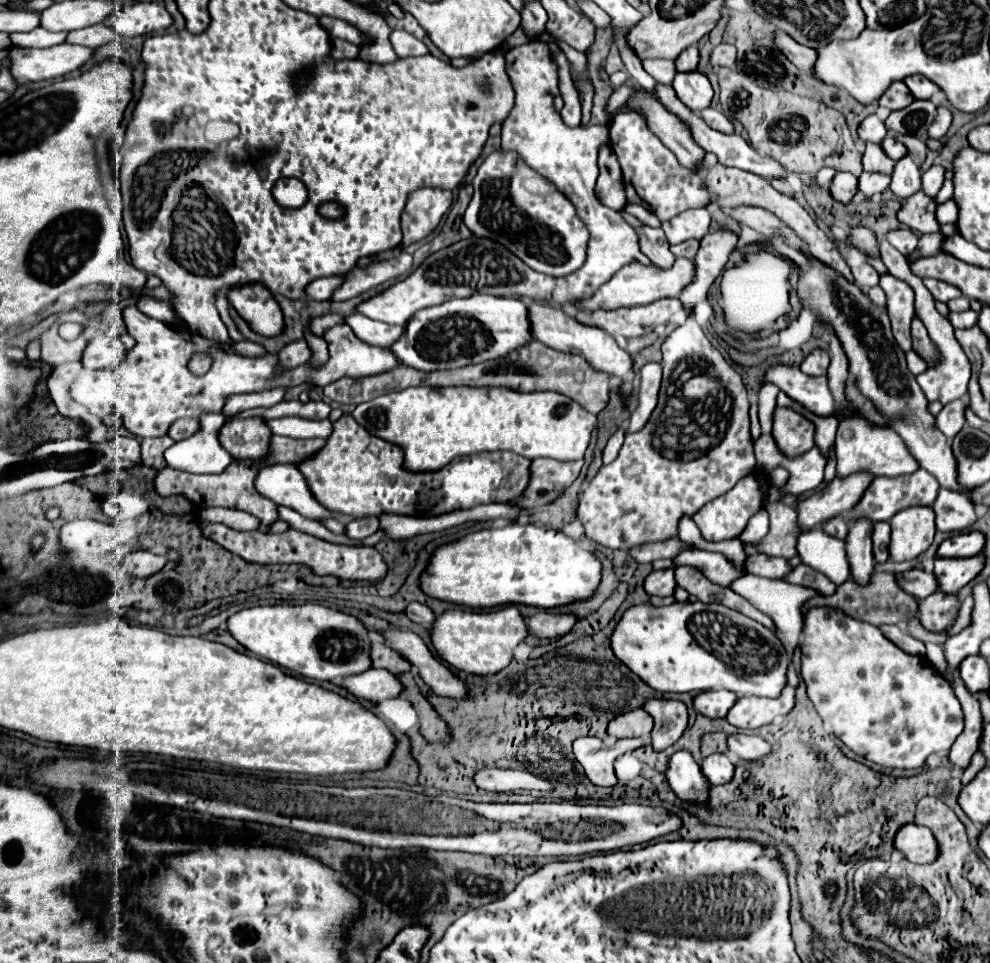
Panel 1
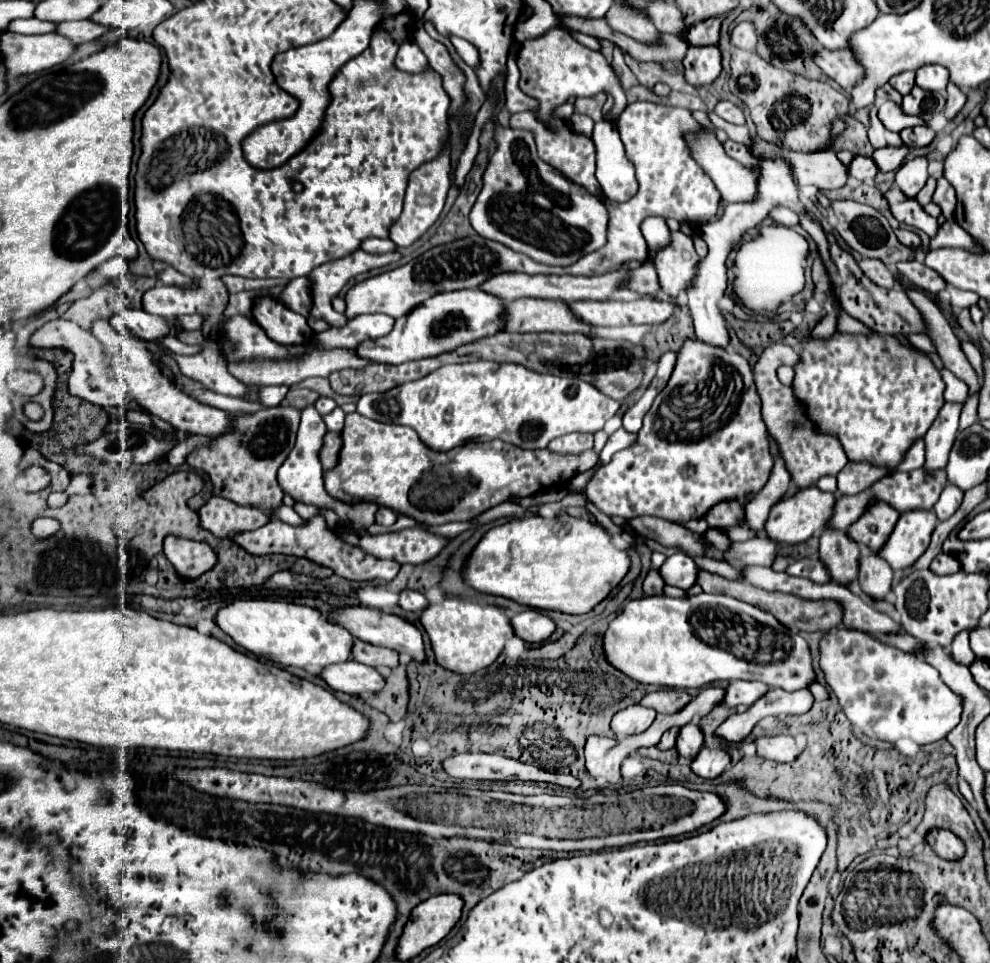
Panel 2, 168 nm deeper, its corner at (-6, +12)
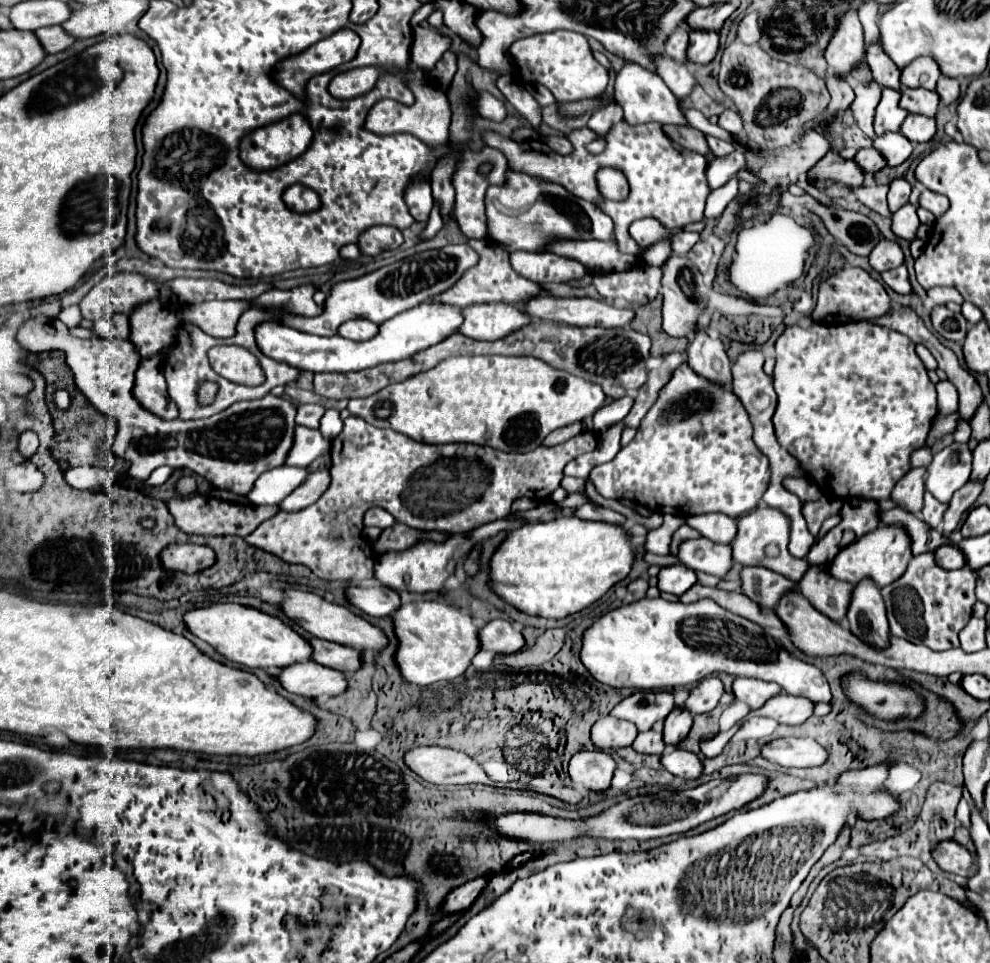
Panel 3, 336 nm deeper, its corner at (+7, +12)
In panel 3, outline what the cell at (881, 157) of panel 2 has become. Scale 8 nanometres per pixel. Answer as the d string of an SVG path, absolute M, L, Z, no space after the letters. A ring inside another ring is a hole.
M887 132L885 136L879 136L873 140L873 146L883 152L883 158L887 160L887 166L897 166L905 162L913 150L911 142L901 136L899 132Z

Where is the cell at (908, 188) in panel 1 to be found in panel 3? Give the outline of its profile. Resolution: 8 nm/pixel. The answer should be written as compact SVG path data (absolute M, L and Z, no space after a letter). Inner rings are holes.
M905 178L891 180L891 184L889 184L889 196L887 196L891 212L899 210L909 200L909 194L911 194L911 184Z

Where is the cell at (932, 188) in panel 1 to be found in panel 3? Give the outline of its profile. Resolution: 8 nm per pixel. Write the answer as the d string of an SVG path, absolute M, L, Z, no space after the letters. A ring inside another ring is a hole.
M907 202L903 208L899 208L893 214L893 226L891 226L891 230L899 238L905 238L905 240L913 240L915 238L915 232L917 232L917 226L919 226L919 218L917 218L915 210L917 210L917 206L913 206L911 202Z

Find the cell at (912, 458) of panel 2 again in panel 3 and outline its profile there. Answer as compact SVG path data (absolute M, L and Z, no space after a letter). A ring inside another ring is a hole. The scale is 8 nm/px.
M919 448L919 450L915 450L915 452L911 454L911 466L913 466L913 468L915 468L915 466L927 466L927 464L931 462L931 458L933 458L933 454L931 454L929 448Z

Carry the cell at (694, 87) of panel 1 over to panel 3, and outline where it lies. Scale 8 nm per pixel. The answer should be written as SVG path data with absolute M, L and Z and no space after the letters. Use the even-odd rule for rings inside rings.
M689 32L687 60L691 64L709 64L719 48L719 32Z

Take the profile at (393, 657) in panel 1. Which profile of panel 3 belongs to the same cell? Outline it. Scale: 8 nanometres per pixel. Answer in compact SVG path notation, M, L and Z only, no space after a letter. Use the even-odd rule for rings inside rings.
M313 638L313 660L329 666L333 670L341 670L345 674L357 672L363 666L363 654L359 650L353 650L349 646L339 646L329 640L319 640Z

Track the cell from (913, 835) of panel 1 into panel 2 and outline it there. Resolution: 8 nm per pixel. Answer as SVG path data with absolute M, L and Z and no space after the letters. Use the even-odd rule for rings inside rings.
M930 830L928 846L944 860L960 860L964 856L964 842L950 830Z

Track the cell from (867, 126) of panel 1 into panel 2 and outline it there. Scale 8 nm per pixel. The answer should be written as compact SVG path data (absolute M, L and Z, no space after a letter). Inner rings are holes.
M884 102L880 108L878 108L878 116L880 116L880 122L892 130L892 132L902 132L904 128L908 126L922 126L925 122L922 122L922 118L918 116L908 116L902 112L902 108L894 102Z

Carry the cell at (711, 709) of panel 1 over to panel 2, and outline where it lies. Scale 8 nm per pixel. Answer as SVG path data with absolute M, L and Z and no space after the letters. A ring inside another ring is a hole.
M734 680L730 682L730 686L726 688L728 696L724 700L724 704L728 706L752 706L756 700L760 700L760 696L764 696L770 688L766 684L760 682L742 682L742 680Z

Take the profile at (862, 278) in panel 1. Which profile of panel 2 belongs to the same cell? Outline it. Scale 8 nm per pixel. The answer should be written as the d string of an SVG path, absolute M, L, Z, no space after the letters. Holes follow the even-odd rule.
M864 258L864 260L860 260L860 268L876 286L882 286L882 288L892 288L894 286L892 272L880 260Z

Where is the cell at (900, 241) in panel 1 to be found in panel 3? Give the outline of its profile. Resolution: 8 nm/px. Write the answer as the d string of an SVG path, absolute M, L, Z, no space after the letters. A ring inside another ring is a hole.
M881 240L869 254L869 264L877 272L885 272L903 264L903 250L895 240Z

